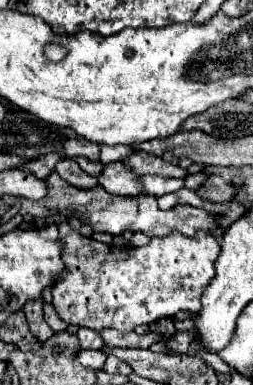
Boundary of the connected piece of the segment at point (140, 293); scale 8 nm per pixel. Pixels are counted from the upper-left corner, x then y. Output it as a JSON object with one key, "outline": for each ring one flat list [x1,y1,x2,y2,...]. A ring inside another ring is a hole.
{"outline":[[60,222,58,228,64,270,52,288,52,304,64,322,96,332,104,328,134,332,140,324,176,316,180,310,196,314,202,308,200,296,216,274,214,262,220,254,220,244,210,232,198,230,194,236,174,232,152,238,144,248,118,248,84,238,68,222]]}

